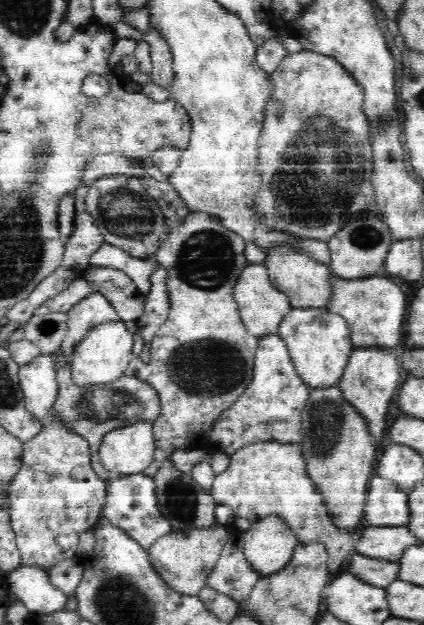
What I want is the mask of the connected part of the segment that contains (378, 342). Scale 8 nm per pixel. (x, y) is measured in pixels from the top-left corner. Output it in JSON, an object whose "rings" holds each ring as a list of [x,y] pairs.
{"rings":[[[331,268],[332,297],[327,311],[341,315],[348,323],[353,348],[394,348],[404,334],[404,320],[408,312],[408,300],[396,282],[386,276],[370,276],[364,279],[345,280],[333,274]]]}

